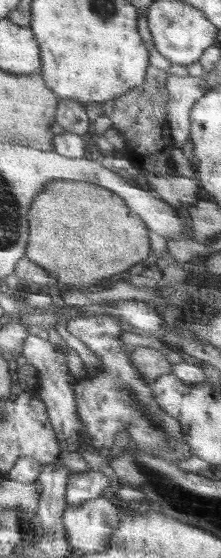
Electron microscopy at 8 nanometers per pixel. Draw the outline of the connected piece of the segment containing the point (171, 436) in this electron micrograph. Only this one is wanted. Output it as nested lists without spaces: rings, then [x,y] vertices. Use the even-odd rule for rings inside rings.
[[[98,313],[72,319],[69,329],[78,338],[84,339],[88,347],[96,351],[106,363],[106,370],[100,374],[86,370],[86,377],[80,379],[76,386],[78,414],[86,423],[86,428],[83,429],[85,442],[102,452],[114,446],[114,439],[120,430],[128,429],[131,440],[136,439],[145,452],[156,453],[156,456],[167,458],[172,463],[190,458],[194,450],[186,442],[182,422],[158,402],[153,384],[142,378],[140,370],[131,360],[131,354],[127,354],[126,344],[122,341],[124,330],[120,319]]]

